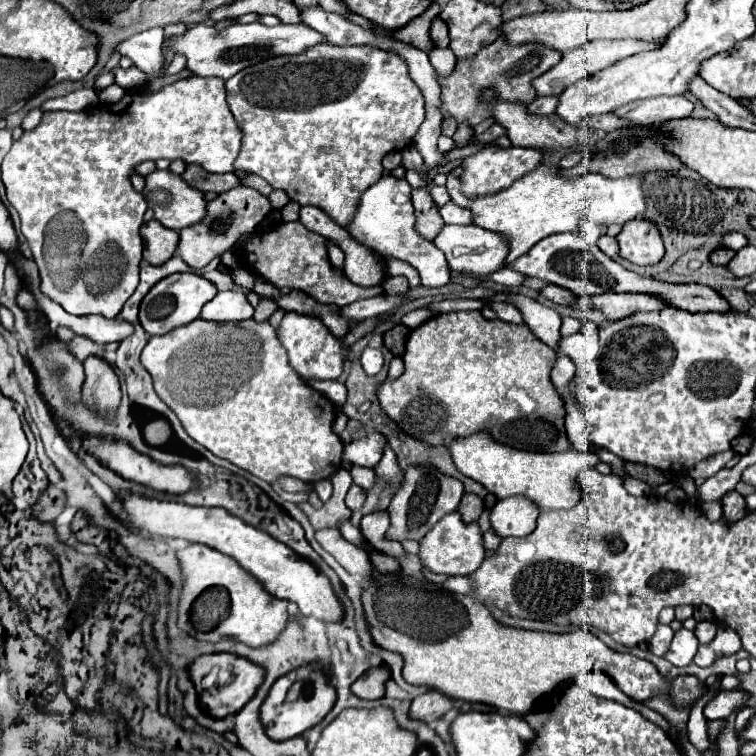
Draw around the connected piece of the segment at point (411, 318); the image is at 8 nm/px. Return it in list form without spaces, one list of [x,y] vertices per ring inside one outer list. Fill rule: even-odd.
[[[419,308],[406,314],[406,326],[409,329],[415,329],[417,326],[433,316],[433,312],[428,308]]]

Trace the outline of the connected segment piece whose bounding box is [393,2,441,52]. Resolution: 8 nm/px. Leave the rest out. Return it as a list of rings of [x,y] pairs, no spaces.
[[[433,2],[421,16],[413,18],[407,26],[399,28],[393,32],[393,38],[397,40],[403,40],[403,42],[409,42],[413,46],[417,46],[419,50],[425,50],[429,52],[429,48],[433,48],[433,42],[429,38],[429,28],[431,28],[431,22],[433,18],[441,12],[441,6],[437,2]]]

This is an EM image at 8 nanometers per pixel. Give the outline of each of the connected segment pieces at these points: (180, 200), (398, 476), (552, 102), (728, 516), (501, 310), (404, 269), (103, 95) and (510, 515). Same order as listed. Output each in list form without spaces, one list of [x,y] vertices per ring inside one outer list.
[[[155,170],[145,176],[143,196],[163,226],[181,230],[205,216],[205,198],[199,190],[189,190],[181,176]]]
[[[385,446],[383,450],[385,450],[385,452],[383,452],[383,456],[381,456],[381,460],[379,460],[377,468],[375,468],[377,478],[385,478],[387,484],[393,484],[393,486],[397,488],[397,486],[401,486],[401,482],[403,482],[403,474],[399,472],[397,458],[395,458],[393,450],[391,450],[389,446]]]
[[[539,96],[527,106],[527,112],[533,116],[549,116],[553,114],[553,106],[557,106],[557,96]]]
[[[729,492],[725,498],[721,498],[723,506],[723,518],[727,524],[733,524],[735,520],[741,520],[747,514],[745,498],[739,492]]]
[[[488,302],[487,306],[492,308],[497,317],[503,321],[515,324],[523,324],[523,318],[520,311],[511,303]]]
[[[391,258],[387,260],[387,270],[389,276],[405,276],[409,280],[409,288],[417,288],[421,282],[417,278],[417,270],[413,270],[411,266],[405,266],[403,262],[393,262]]]
[[[116,83],[107,87],[99,93],[99,101],[103,104],[113,104],[118,102],[126,93],[126,90]]]
[[[505,498],[493,506],[489,520],[497,536],[523,538],[535,530],[537,516],[539,512],[533,502],[525,502],[525,498]]]

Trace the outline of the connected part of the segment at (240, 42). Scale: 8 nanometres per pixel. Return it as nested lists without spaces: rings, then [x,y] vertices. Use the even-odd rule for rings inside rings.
[[[259,22],[253,24],[233,24],[229,28],[217,30],[207,24],[197,24],[189,28],[181,36],[171,36],[165,40],[167,48],[173,54],[183,54],[187,58],[185,68],[191,70],[195,76],[217,76],[217,78],[231,78],[237,74],[237,70],[243,70],[245,66],[251,66],[253,62],[261,62],[265,58],[273,58],[279,54],[299,54],[301,50],[325,42],[323,34],[317,34],[317,30],[305,26],[305,24],[277,24],[277,26],[265,26]]]

